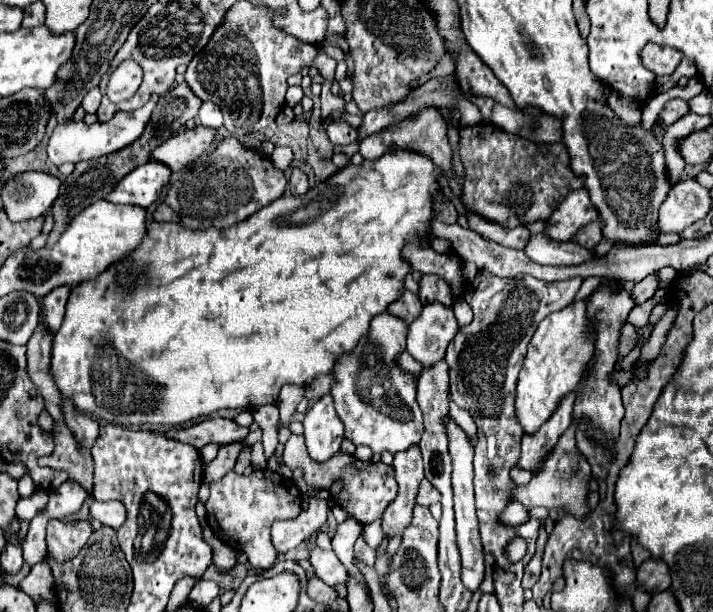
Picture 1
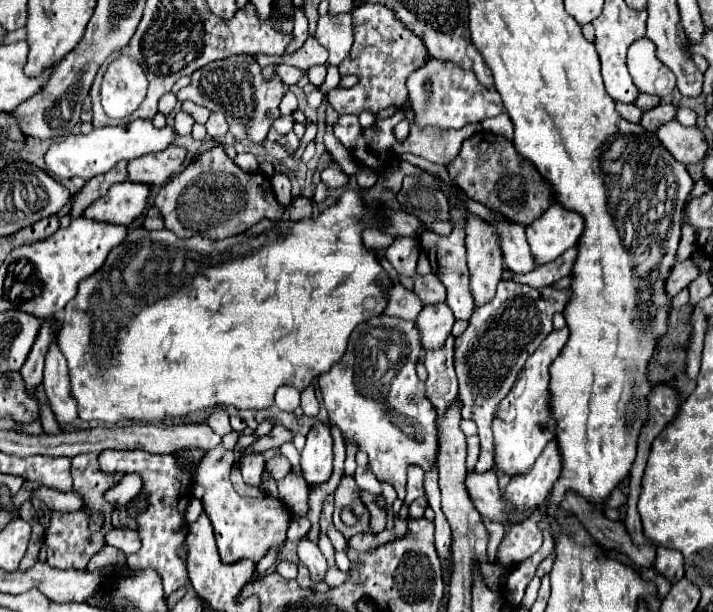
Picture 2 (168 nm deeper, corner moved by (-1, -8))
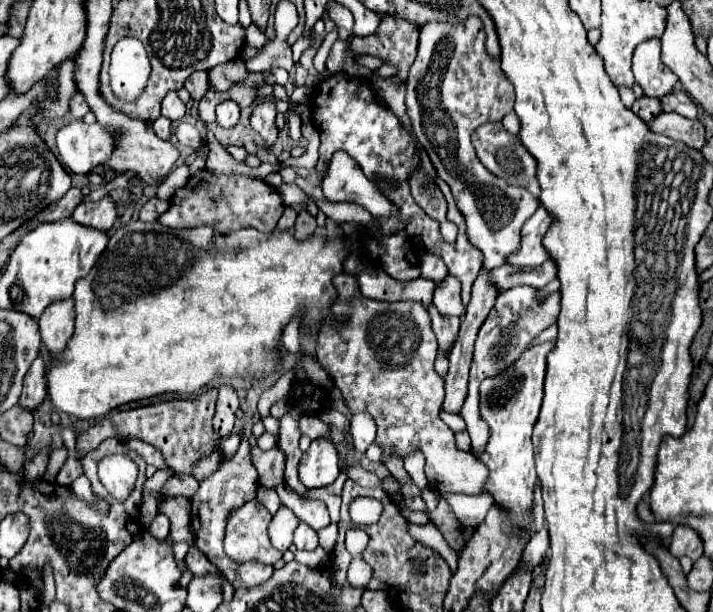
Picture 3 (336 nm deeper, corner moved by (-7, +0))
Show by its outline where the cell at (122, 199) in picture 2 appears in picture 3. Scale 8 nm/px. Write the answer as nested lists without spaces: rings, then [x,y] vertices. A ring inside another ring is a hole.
[[[106,196],[98,202],[82,202],[74,212],[72,220],[82,224],[82,226],[94,226],[96,230],[110,230],[114,220],[118,218],[116,214],[116,202],[112,196]]]

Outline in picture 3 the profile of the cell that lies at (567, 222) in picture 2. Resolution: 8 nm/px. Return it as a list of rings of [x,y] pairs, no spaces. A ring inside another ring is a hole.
[[[540,206],[532,218],[528,218],[528,222],[522,226],[520,232],[520,250],[516,250],[516,254],[512,254],[512,258],[508,258],[508,264],[518,266],[518,268],[526,268],[526,266],[540,266],[542,262],[548,260],[548,252],[542,246],[542,238],[546,234],[546,230],[552,224],[552,216]]]

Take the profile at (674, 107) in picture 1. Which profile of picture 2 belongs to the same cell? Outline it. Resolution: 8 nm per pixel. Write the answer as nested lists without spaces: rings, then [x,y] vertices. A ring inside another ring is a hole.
[[[660,104],[660,106],[656,106],[656,108],[648,110],[648,112],[644,112],[640,124],[642,124],[646,130],[656,132],[662,124],[666,124],[666,122],[670,122],[670,120],[676,118],[676,110],[678,110],[678,108],[676,108],[674,104]]]

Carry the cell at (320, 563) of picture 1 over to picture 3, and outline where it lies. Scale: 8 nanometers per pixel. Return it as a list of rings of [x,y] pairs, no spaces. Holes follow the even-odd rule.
[[[300,522],[298,528],[294,530],[293,543],[298,550],[314,550],[318,546],[318,536],[316,530],[312,530],[308,524]]]

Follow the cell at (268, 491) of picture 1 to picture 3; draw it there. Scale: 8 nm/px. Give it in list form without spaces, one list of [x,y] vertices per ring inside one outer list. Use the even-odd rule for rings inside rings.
[[[246,502],[242,508],[234,510],[228,520],[224,550],[234,562],[260,560],[264,564],[274,564],[282,558],[278,550],[272,548],[268,540],[270,512],[258,502]]]

